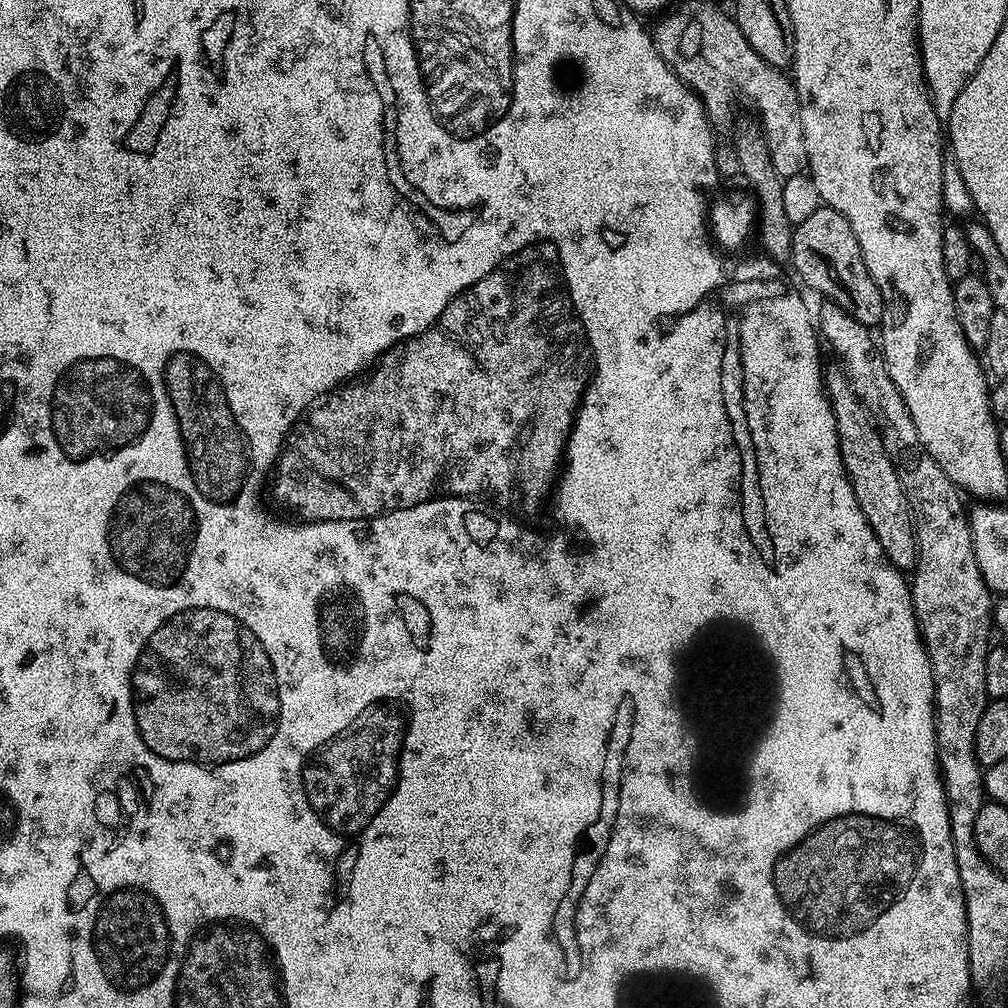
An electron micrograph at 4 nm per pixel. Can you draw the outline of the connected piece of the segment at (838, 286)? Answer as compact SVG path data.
M827 206L818 207L810 218L793 227L790 264L796 267L797 274L814 291L824 295L825 301L842 306L842 310L858 318L858 322L876 326L884 317L882 290L878 290L874 278L870 278L858 238L854 238L850 222L846 222L838 210Z

